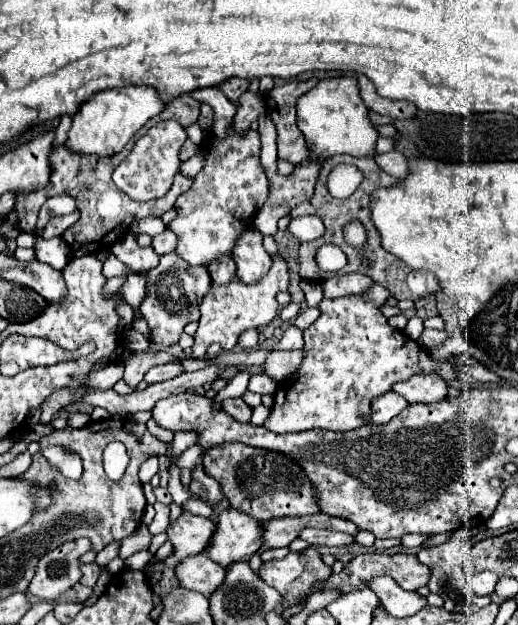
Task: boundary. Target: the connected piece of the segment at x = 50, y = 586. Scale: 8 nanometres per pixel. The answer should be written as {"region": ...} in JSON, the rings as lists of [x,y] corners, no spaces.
{"region":[[[73,539],[43,555],[37,563],[35,577],[31,579],[27,593],[41,601],[53,601],[61,593],[69,591],[81,579],[79,557],[89,549],[89,539]]]}

